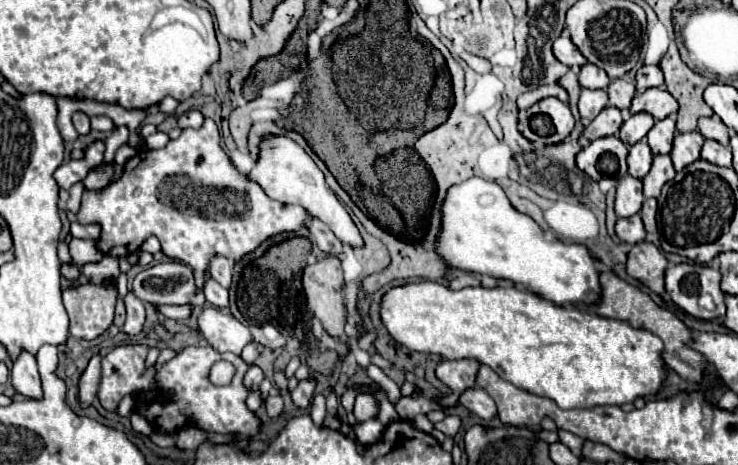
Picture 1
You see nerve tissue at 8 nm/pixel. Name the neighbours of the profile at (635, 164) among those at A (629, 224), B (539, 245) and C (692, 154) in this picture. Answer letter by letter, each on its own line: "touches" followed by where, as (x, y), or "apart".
A: apart
B: apart
C: apart

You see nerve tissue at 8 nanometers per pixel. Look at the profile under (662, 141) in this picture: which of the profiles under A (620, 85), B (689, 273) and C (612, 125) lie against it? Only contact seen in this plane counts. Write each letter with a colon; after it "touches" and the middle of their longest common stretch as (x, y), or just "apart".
A: apart
B: apart
C: apart

